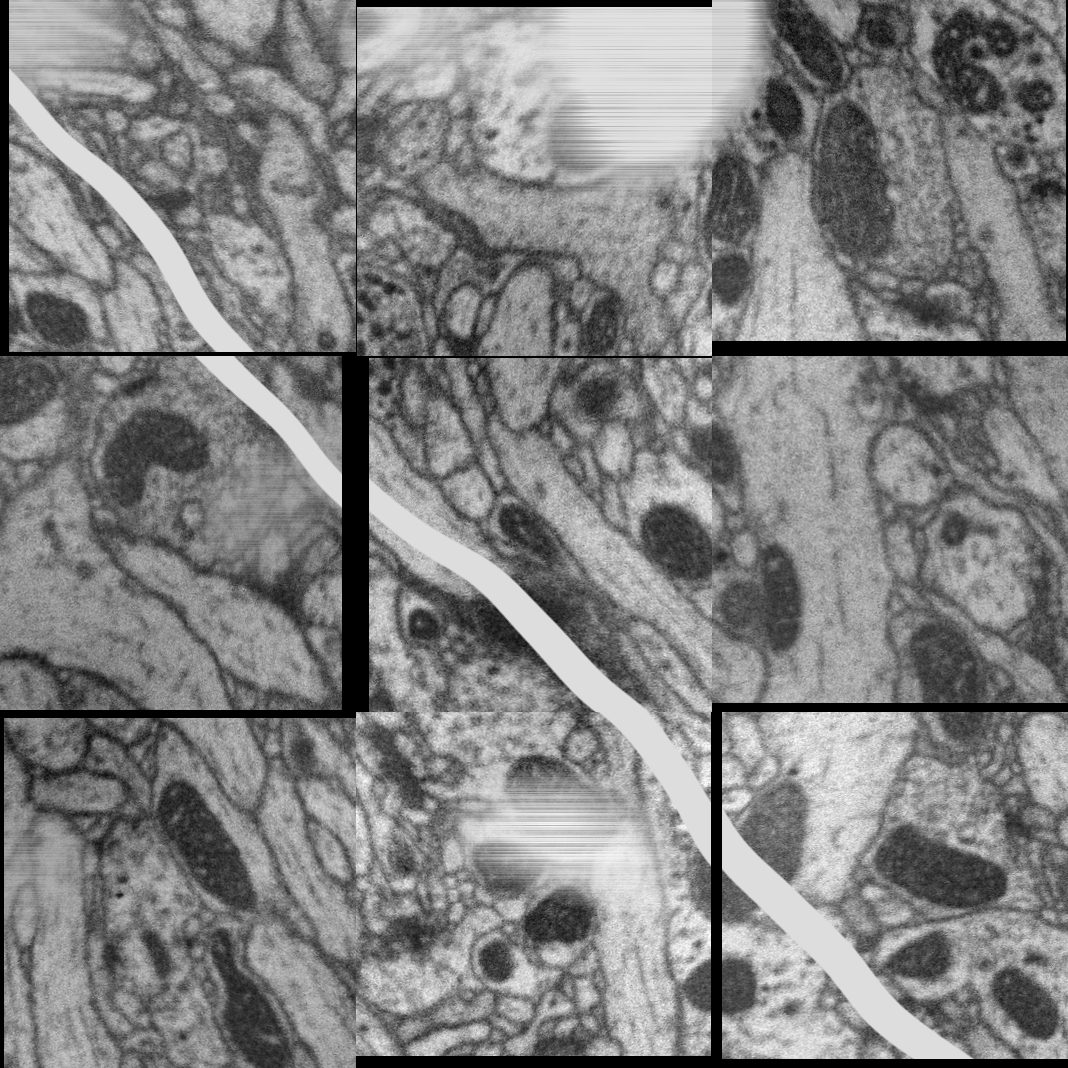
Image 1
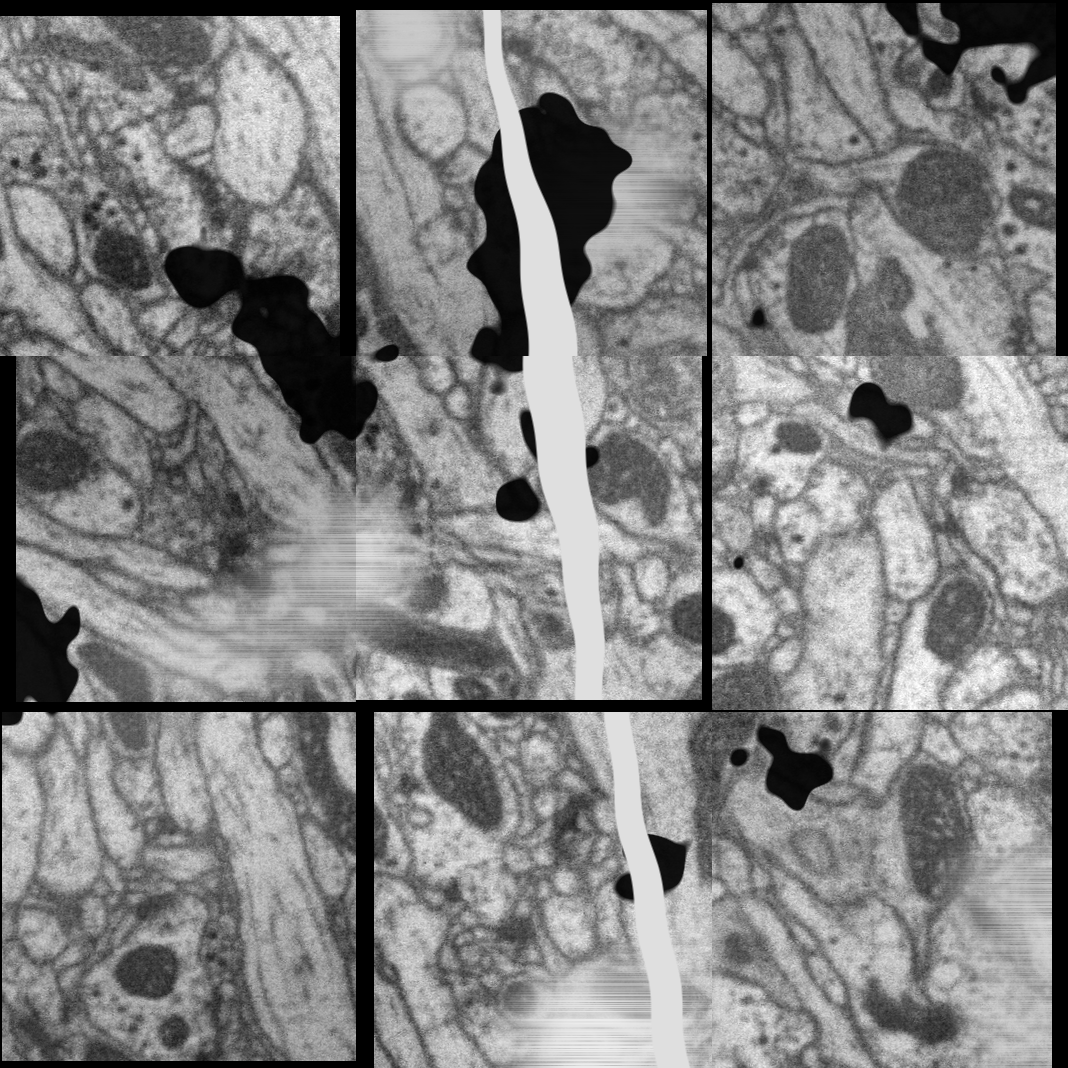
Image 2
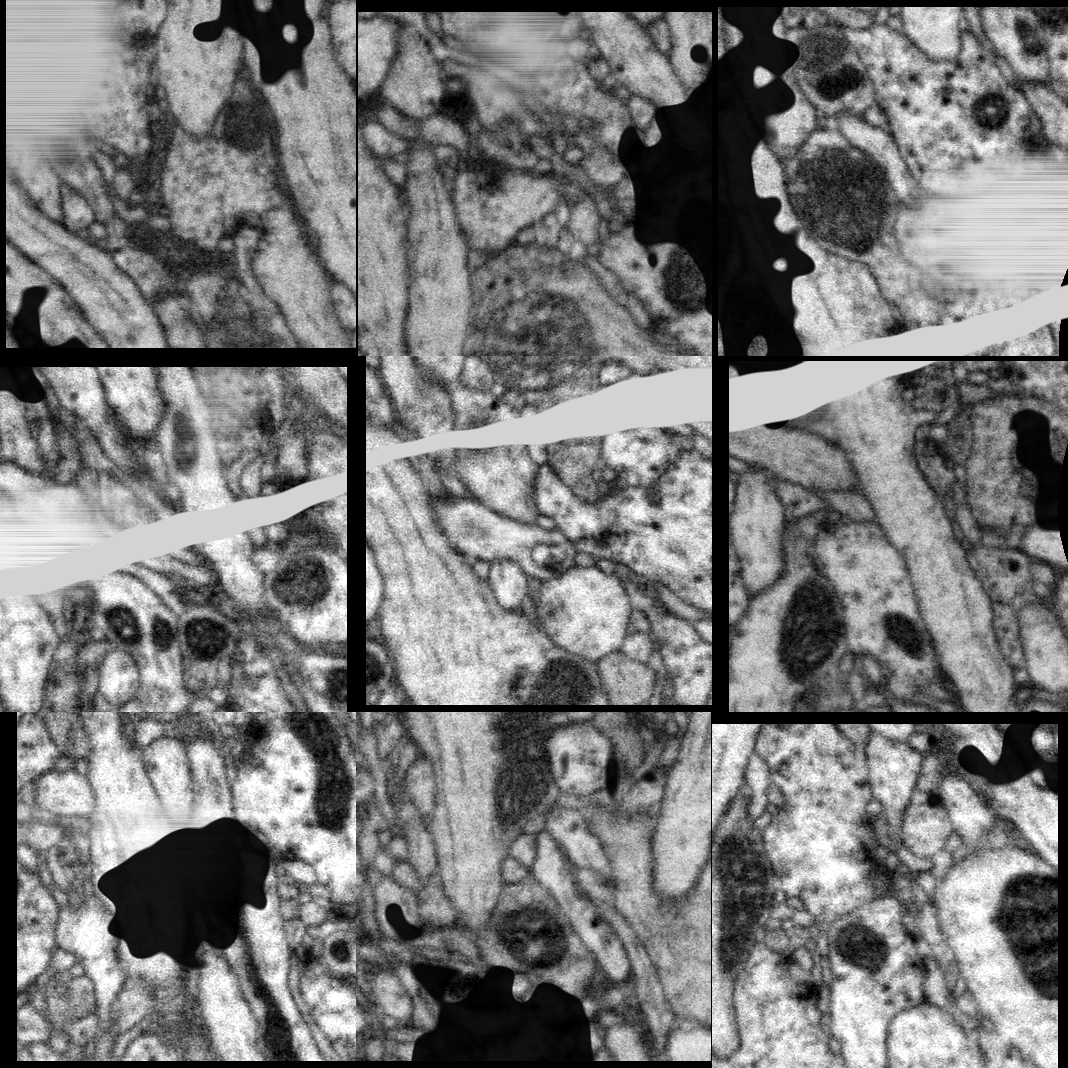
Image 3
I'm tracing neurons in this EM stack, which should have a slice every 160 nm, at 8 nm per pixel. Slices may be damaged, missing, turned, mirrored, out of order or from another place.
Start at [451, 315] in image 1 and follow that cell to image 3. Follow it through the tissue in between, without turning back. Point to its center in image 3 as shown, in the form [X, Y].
[349, 313]

